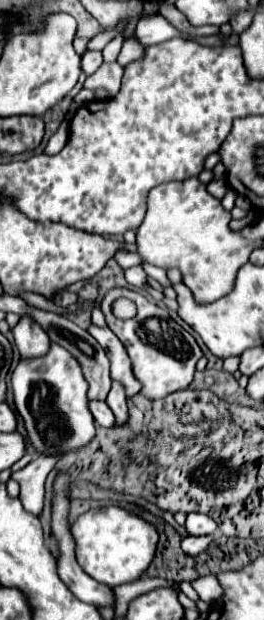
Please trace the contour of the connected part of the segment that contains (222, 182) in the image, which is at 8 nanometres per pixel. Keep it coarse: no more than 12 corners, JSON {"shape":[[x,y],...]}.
{"shape":[[226,179],[208,183],[208,193],[222,199],[228,193]]}

